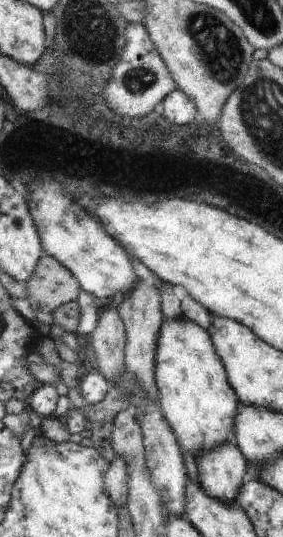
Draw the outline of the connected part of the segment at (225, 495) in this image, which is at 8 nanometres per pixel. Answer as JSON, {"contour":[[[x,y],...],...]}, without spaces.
{"contour":[[[236,443],[206,450],[196,459],[198,481],[213,498],[236,504],[241,485],[250,477],[245,456]]]}

